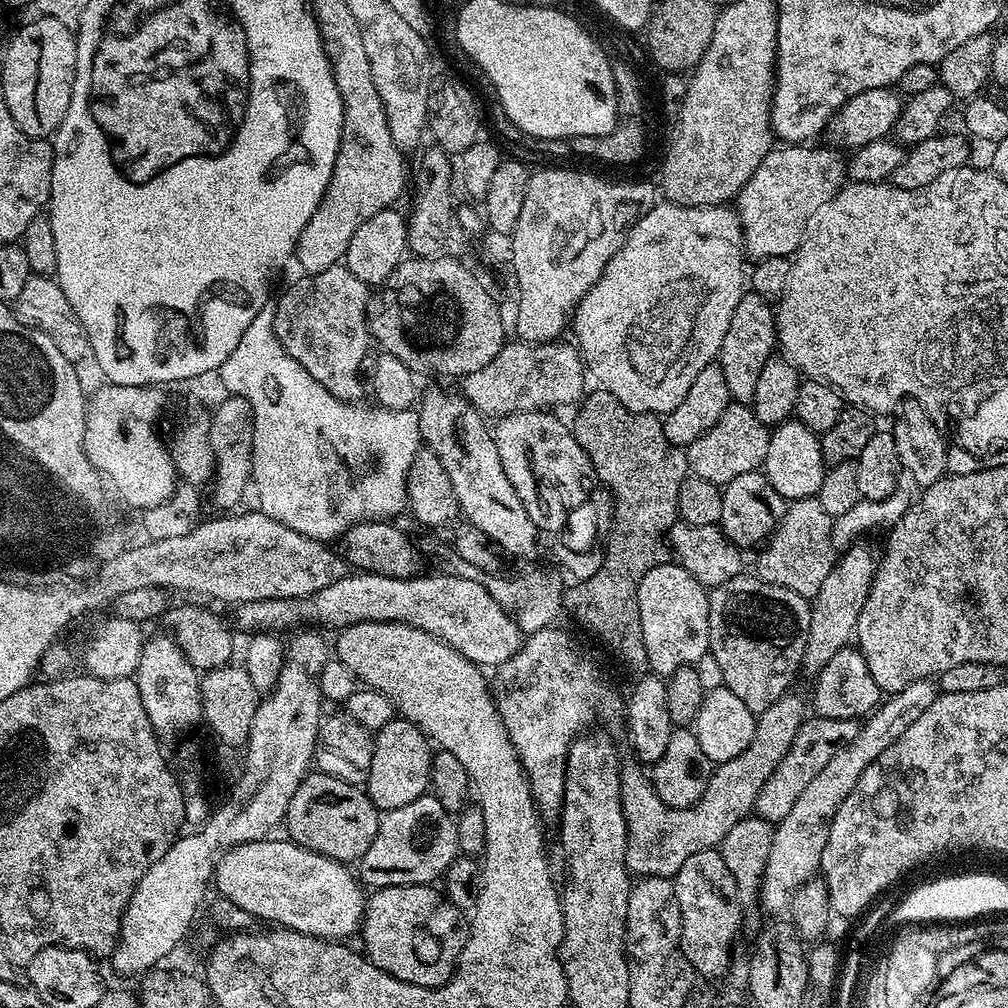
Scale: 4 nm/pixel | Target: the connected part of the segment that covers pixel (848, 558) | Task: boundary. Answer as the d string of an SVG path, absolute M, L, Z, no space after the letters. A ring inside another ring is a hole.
M862 544L851 545L847 550L845 555L843 553L837 559L835 567L826 576L826 581L822 582L820 591L811 603L810 627L801 664L801 673L809 678L818 676L826 662L851 641L876 574L876 558Z

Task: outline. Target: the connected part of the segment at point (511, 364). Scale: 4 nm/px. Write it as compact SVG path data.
M505 343L504 349L498 354L494 354L494 358L491 362L486 362L486 366L482 366L482 370L474 370L474 374L463 377L462 384L464 384L464 388L462 387L462 394L468 399L468 403L473 404L484 417L499 418L509 416L515 412L556 410L559 404L573 403L572 405L575 405L585 395L584 376L586 380L586 365L583 356L580 355L579 347L575 343L515 343Z

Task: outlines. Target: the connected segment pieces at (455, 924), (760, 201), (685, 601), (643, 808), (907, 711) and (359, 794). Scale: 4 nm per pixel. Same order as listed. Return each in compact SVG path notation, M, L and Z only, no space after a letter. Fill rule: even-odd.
M407 884L375 889L367 897L362 927L358 932L359 939L364 939L363 955L367 956L371 964L402 982L410 982L423 988L440 988L452 979L469 935L465 913L453 906L447 895L432 884Z
M776 146L766 154L766 158L754 170L754 174L742 186L742 190L734 201L734 211L740 218L740 225L744 231L744 246L749 257L759 262L771 256L791 257L800 248L806 226L810 218L818 210L818 206L826 206L830 198L846 183L846 160L839 156L837 149L812 148L816 146Z
M678 562L650 570L638 586L638 614L642 622L642 642L646 642L649 669L669 678L679 667L696 665L708 651L709 589L695 580Z
M785 694L778 698L778 702L774 702L770 705L766 711L759 713L756 718L756 729L754 730L754 738L750 738L750 746L746 746L746 750L742 750L742 754L738 754L738 758L730 758L730 762L725 764L715 765L712 769L712 777L710 782L706 786L704 796L700 800L700 803L696 804L692 808L667 808L662 802L662 798L658 798L658 794L654 790L651 779L646 775L645 769L641 767L639 763L631 762L632 764L625 763L620 770L620 799L624 801L624 818L628 822L628 858L627 865L628 871L633 877L643 878L646 876L667 876L669 878L675 877L676 873L682 869L682 864L686 861L690 855L699 851L706 851L708 849L715 849L726 838L726 834L730 834L730 826L734 826L743 820L745 816L749 815L755 809L755 800L758 798L759 791L762 790L766 784L766 780L770 777L770 774L774 773L775 767L778 766L778 762L785 757L786 752L790 750L791 743L794 742L795 735L798 734L798 730L805 722L806 713L804 713L804 704L806 708L806 700L800 696L792 696L793 694Z
M931 679L915 680L910 682L910 686L891 693L861 723L857 737L848 745L840 747L830 762L811 779L810 786L799 795L790 814L775 825L774 842L770 846L770 858L758 897L758 904L766 911L780 912L783 908L785 911L792 903L792 895L820 872L822 850L826 850L826 838L830 838L830 826L834 822L834 814L838 814L838 806L846 802L850 790L854 790L858 784L862 770L866 770L866 766L870 766L870 762L874 762L882 750L898 742L906 726L922 718L922 714L934 706L937 695L937 685Z
M312 770L298 790L294 790L294 798L288 803L287 835L292 843L300 844L306 850L351 865L359 862L366 850L370 850L370 842L374 842L374 834L378 834L381 815L381 809L361 785L347 784L330 774Z

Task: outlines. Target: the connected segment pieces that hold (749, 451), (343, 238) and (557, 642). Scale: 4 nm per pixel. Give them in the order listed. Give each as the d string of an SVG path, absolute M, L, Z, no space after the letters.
M729 402L718 422L714 422L702 438L694 438L694 442L687 444L688 471L698 478L706 478L706 482L723 486L734 482L738 474L761 471L766 462L766 450L770 450L769 425L763 424L749 405Z
M332 20L328 22L328 30L334 42L334 52L338 56L340 77L336 80L342 80L344 88L341 92L346 92L350 102L344 104L344 136L336 155L334 174L318 210L310 222L306 222L296 243L294 260L308 274L330 270L335 264L341 263L345 250L350 246L350 238L354 238L354 230L358 230L362 222L374 218L374 214L393 207L397 203L395 200L403 192L405 195L410 184L410 168L404 165L405 153L400 151L390 136L386 110L375 84L368 84L368 80L364 84L354 82L346 40Z
M559 626L546 627L529 635L527 639L521 643L520 649L517 650L506 663L499 665L497 672L500 673L496 676L496 684L494 680L494 699L500 720L506 726L510 742L518 754L520 764L524 767L524 773L528 775L528 784L532 788L532 798L536 801L536 807L544 814L548 814L548 812L553 812L553 814L559 813L564 803L564 766L568 763L568 748L571 746L572 741L587 729L584 728L587 724L592 724L599 716L606 715L616 704L616 692L604 681L604 672L600 669L599 662L596 661L586 649L580 648L579 642L576 641L570 633L563 632L563 630L558 627Z

